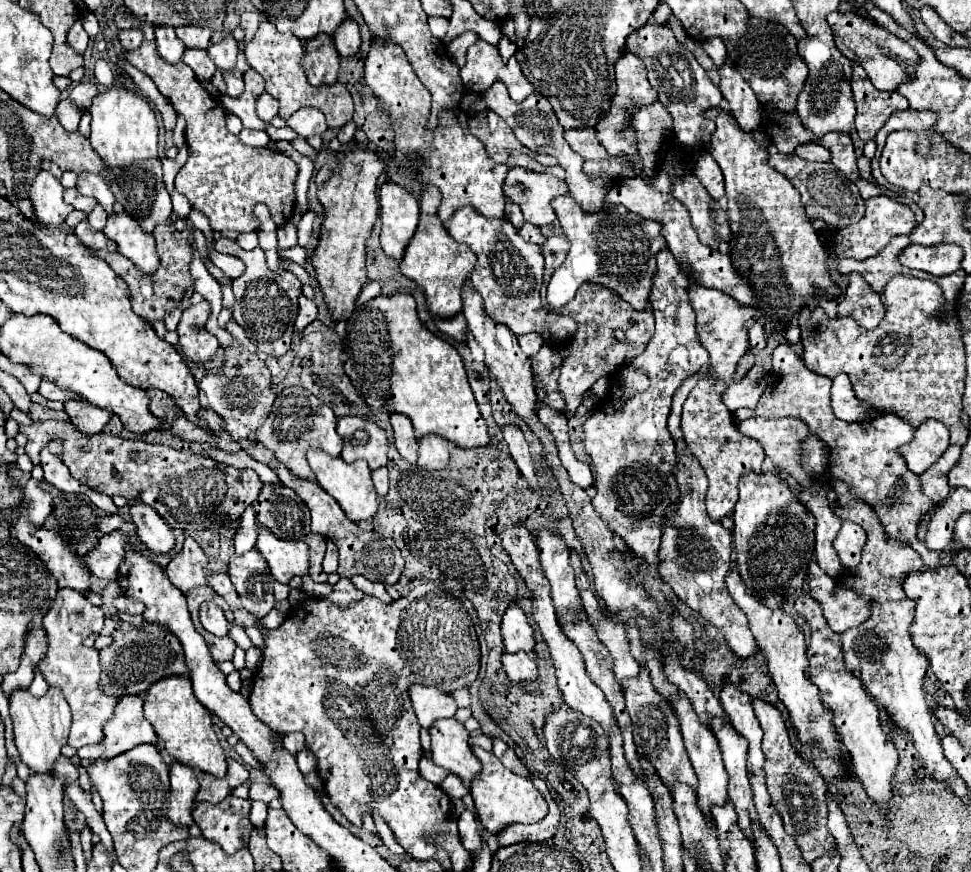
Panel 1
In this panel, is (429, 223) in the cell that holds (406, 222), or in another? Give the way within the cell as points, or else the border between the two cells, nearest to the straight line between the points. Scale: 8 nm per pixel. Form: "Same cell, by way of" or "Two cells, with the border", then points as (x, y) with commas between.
Two cells, with the border (400, 262), (403, 259), (406, 245), (412, 240), (412, 235), (416, 232), (416, 227), (420, 220), (419, 200)

